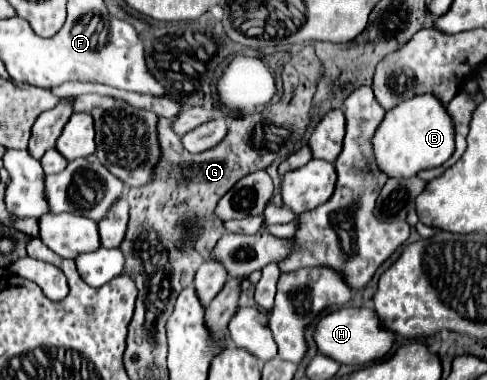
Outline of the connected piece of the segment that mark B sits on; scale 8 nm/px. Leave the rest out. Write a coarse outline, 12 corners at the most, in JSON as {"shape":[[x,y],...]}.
{"shape":[[435,94],[385,114],[373,146],[389,178],[435,168],[455,124]]}

